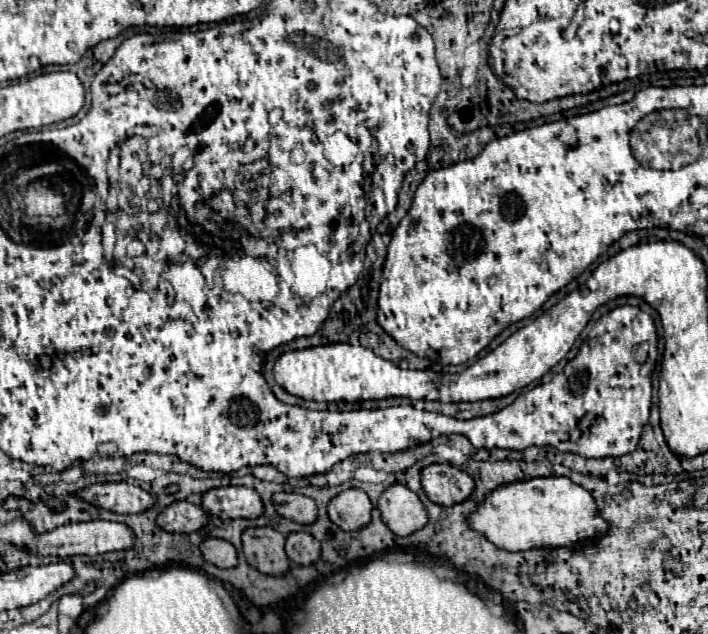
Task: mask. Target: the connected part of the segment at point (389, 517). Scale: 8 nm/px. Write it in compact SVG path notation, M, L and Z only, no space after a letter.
M399 483L383 491L383 495L379 497L379 511L385 525L399 537L407 537L423 529L429 521L427 509L417 493Z

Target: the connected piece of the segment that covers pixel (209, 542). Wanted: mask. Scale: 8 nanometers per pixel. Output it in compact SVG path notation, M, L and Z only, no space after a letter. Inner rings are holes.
M205 539L199 545L203 557L207 563L221 567L221 569L229 569L237 565L237 551L229 541L223 539Z

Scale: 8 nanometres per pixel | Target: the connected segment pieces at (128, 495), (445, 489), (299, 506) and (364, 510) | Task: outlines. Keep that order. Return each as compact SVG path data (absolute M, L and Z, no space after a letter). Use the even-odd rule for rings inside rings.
M97 483L79 493L91 505L115 513L143 513L153 507L155 495L129 483Z
M435 463L423 469L421 485L427 497L443 507L463 503L475 491L475 481L461 469L449 463Z
M275 493L273 495L275 509L281 517L301 523L301 525L311 525L317 519L317 507L315 501L299 495L299 493Z
M347 489L329 503L329 519L343 531L359 531L371 521L371 501L361 489Z

